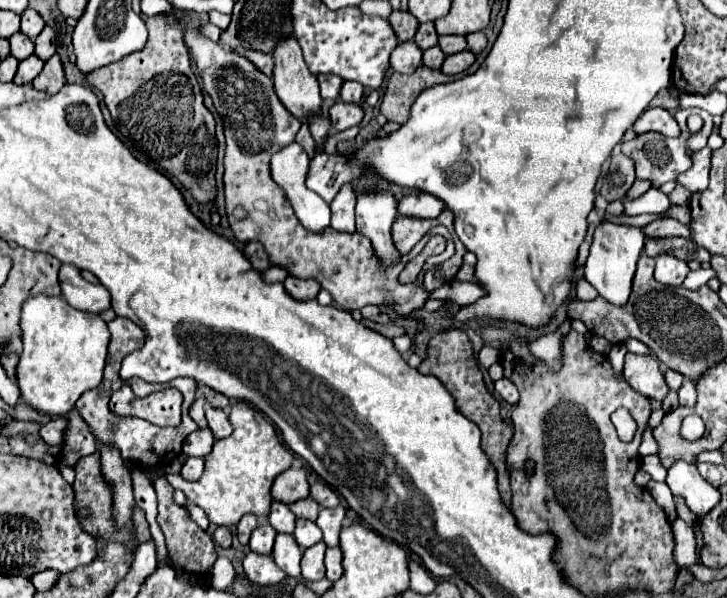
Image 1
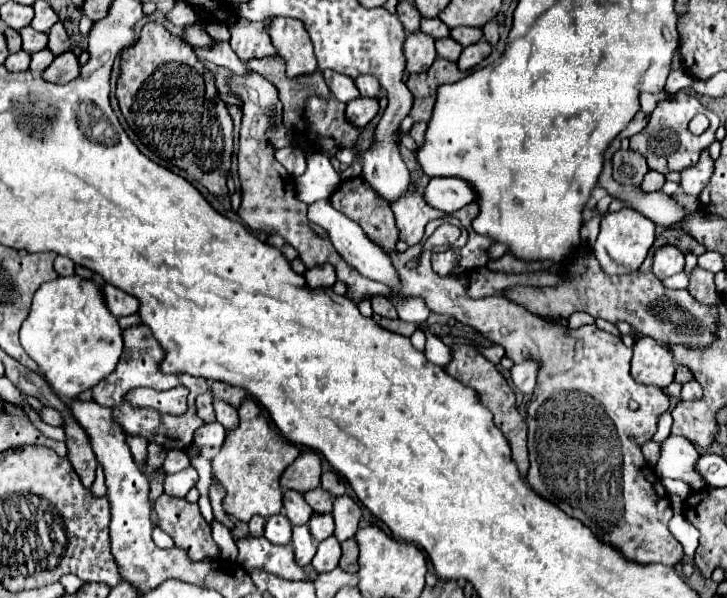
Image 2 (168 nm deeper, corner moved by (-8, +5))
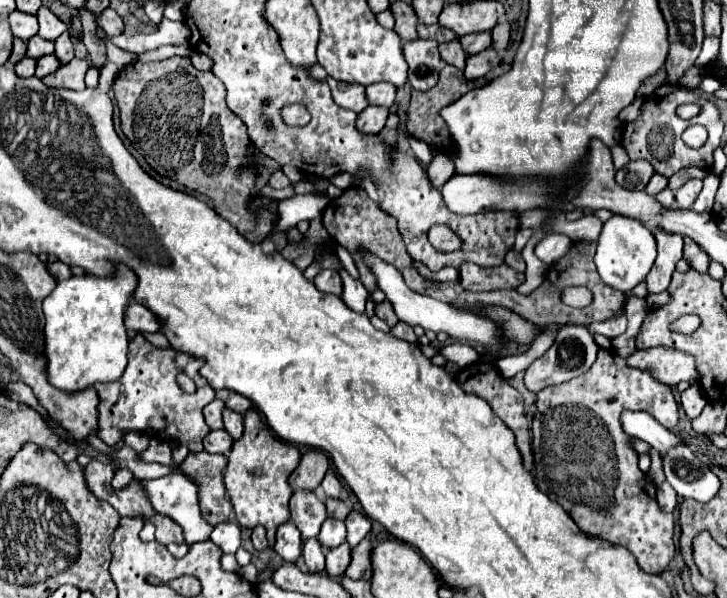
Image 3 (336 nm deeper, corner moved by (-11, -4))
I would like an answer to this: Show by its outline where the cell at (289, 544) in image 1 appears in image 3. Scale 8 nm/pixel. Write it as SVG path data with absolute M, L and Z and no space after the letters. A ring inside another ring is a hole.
M307 539L303 543L303 557L305 557L305 563L307 563L311 573L321 573L325 569L323 547L321 547L321 543L317 539Z

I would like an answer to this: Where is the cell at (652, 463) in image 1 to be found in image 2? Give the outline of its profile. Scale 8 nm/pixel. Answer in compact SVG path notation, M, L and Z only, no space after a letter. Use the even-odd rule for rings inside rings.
M664 479L662 480L662 484L669 495L678 495L683 501L691 493L691 488L680 480Z

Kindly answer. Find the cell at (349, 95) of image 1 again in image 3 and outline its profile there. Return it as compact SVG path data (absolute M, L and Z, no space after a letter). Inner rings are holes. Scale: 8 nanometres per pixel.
M373 83L367 87L369 105L391 107L395 103L395 95L397 95L397 87L391 83Z

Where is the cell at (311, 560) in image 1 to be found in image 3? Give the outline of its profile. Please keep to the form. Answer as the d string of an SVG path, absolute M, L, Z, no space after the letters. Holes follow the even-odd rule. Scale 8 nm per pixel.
M341 543L339 547L333 547L327 551L327 575L333 579L341 577L351 563L351 547L349 543Z

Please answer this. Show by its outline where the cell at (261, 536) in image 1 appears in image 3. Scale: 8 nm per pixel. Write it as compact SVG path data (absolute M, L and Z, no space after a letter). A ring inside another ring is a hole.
M291 521L283 523L277 529L277 541L275 541L273 549L283 557L283 561L295 563L299 559L299 555L301 555L301 545L303 545L301 533Z

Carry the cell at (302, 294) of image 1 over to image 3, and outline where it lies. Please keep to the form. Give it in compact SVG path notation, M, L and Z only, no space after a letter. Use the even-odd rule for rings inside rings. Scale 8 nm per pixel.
M323 269L315 279L313 279L315 287L323 293L333 293L333 295L341 295L343 293L343 283L341 277L335 269Z

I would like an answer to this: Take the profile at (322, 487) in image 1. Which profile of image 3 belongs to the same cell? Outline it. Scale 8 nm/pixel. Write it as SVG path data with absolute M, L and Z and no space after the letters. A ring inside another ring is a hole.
M333 469L327 471L327 475L325 475L321 487L323 487L323 491L325 491L327 497L333 497L333 499L345 499L345 501L349 499L347 489L343 487L343 483L339 481L339 477L337 477L337 473L335 473Z

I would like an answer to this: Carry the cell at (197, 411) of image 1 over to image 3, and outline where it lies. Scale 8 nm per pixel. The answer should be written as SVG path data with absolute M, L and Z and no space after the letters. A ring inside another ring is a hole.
M213 399L209 405L205 405L205 409L203 409L205 421L211 429L221 429L223 427L223 417L221 417L223 409L225 409L225 405L223 405L221 399Z

